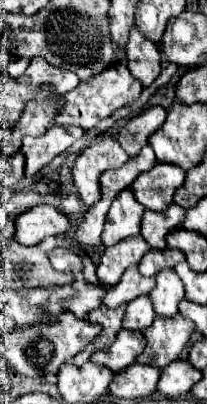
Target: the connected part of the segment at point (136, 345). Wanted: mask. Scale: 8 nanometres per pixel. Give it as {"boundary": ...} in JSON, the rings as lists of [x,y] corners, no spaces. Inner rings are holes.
{"boundary":[[[121,330],[117,334],[117,340],[105,352],[103,350],[95,352],[91,360],[95,364],[103,364],[103,366],[111,368],[117,374],[117,372],[125,370],[129,364],[133,364],[143,348],[145,348],[145,336],[141,332]]]}

